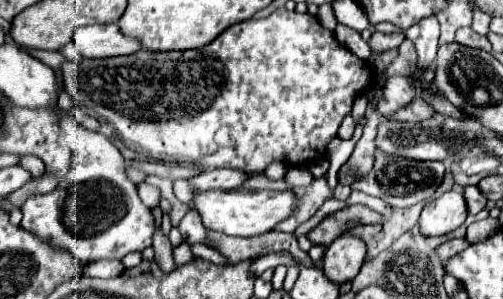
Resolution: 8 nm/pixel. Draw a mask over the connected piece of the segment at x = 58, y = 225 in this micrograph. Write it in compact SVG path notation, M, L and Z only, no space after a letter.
M60 114L60 130L62 140L72 150L70 170L64 180L56 186L54 192L42 196L30 196L22 206L22 222L20 226L38 236L42 242L50 244L56 250L70 252L80 262L96 262L96 260L122 260L130 252L142 252L152 246L154 234L154 214L146 208L138 196L138 188L126 176L126 160L118 152L118 148L102 134L90 132L78 126L68 114Z

